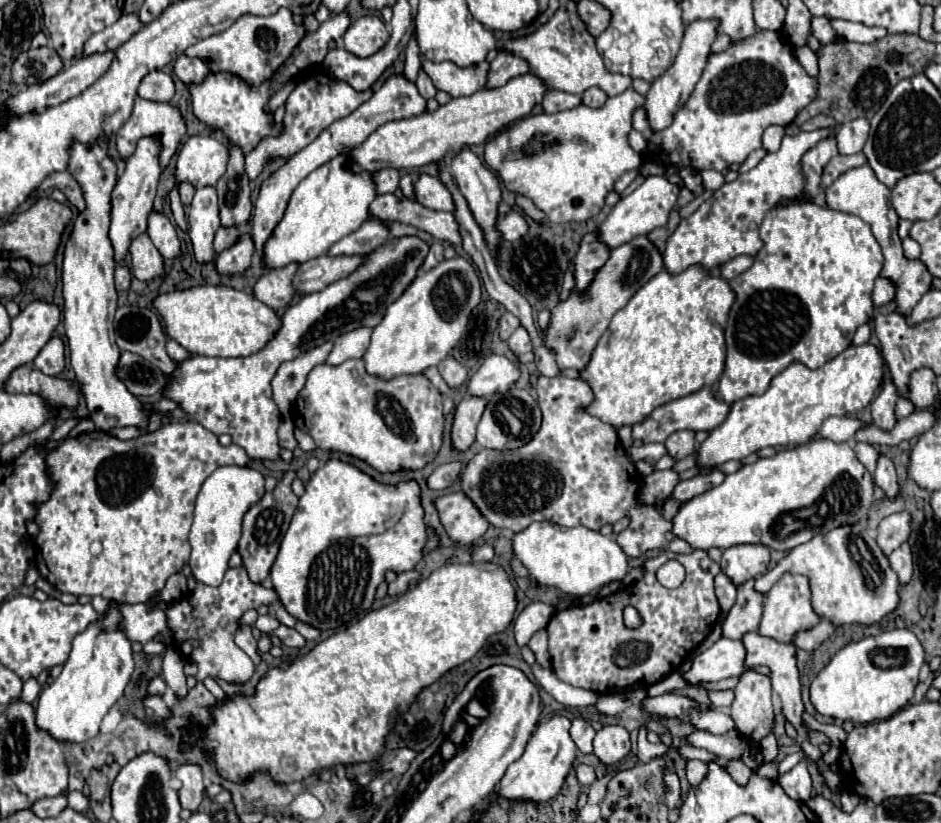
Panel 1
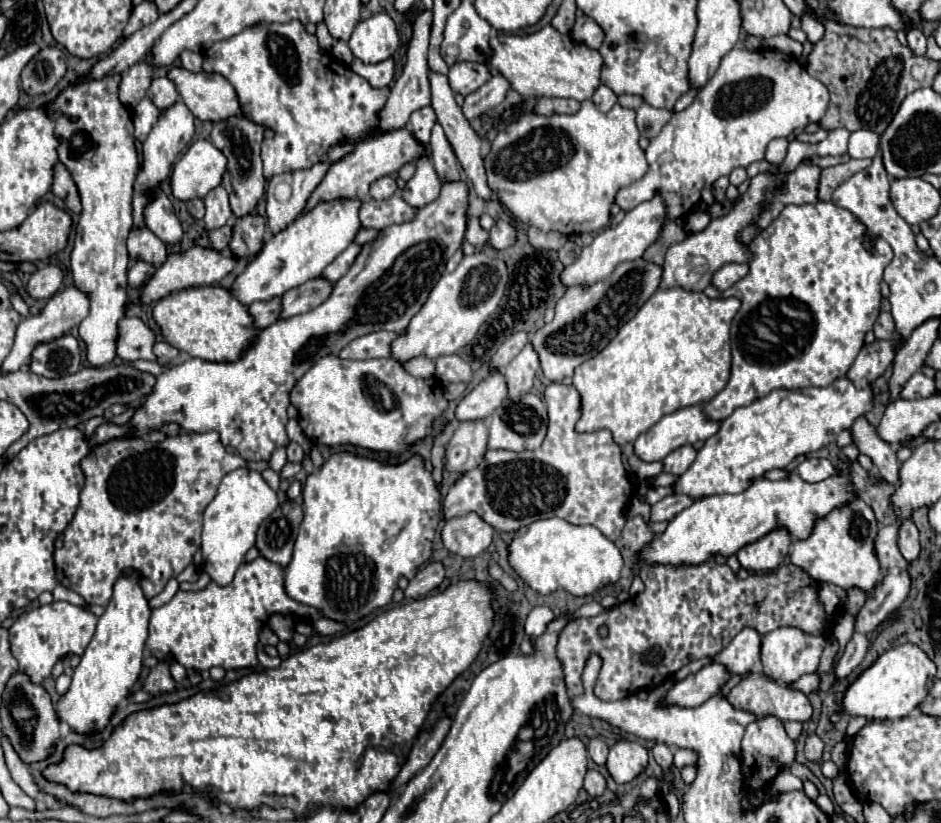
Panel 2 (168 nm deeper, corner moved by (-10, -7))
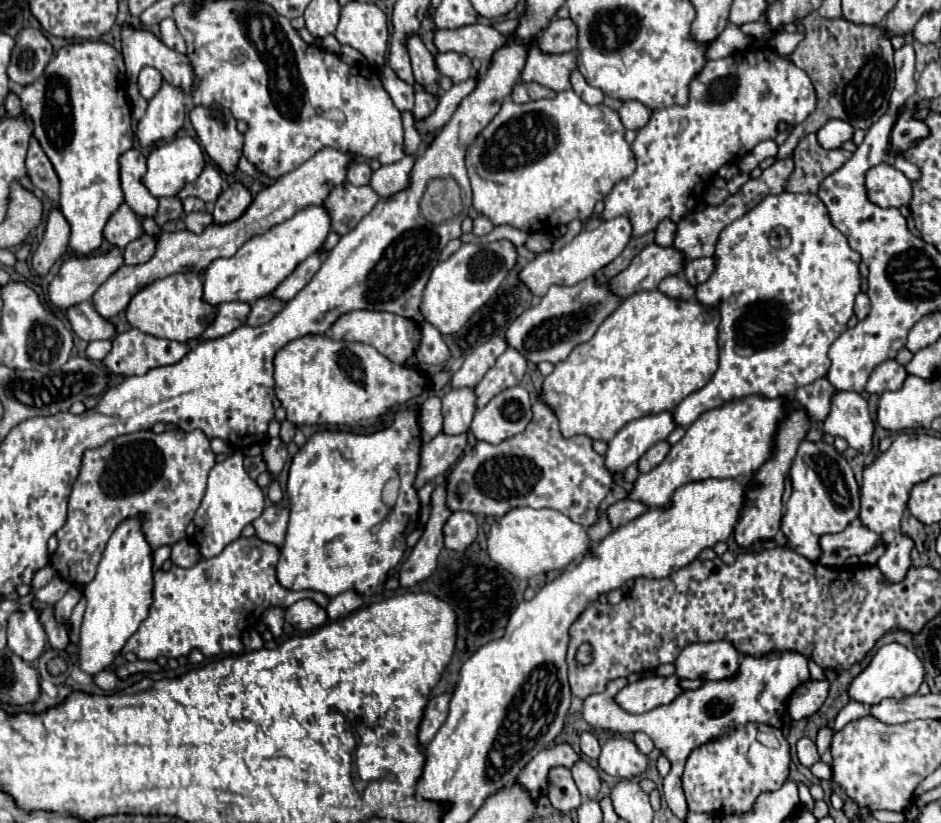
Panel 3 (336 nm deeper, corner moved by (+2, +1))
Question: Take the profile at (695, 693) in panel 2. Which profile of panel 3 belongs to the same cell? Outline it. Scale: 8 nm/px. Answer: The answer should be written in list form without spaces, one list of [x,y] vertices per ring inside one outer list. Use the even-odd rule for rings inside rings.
[[[676,673],[670,677],[654,675],[626,685],[616,695],[616,703],[628,713],[646,713],[658,705],[674,701],[682,691],[684,689],[680,687],[680,677]]]

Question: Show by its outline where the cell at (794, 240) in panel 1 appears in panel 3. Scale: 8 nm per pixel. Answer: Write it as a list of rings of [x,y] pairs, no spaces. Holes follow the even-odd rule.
[[[780,193],[780,195],[766,195],[762,199],[760,205],[756,205],[750,213],[746,213],[742,219],[730,223],[722,233],[720,233],[720,239],[718,239],[718,245],[716,245],[716,253],[714,253],[714,259],[716,259],[716,271],[714,275],[696,287],[696,299],[706,305],[706,307],[712,307],[712,305],[718,305],[718,311],[720,311],[720,325],[718,325],[718,349],[720,349],[720,361],[718,361],[718,369],[716,373],[712,375],[712,379],[700,389],[700,391],[694,391],[690,393],[674,411],[674,421],[678,425],[692,425],[704,411],[710,411],[710,409],[716,409],[722,405],[722,401],[732,401],[732,399],[738,399],[738,397],[748,397],[748,395],[754,395],[754,393],[760,393],[760,395],[766,395],[766,397],[778,397],[778,395],[790,395],[794,389],[802,387],[802,385],[808,385],[808,383],[814,383],[816,379],[824,377],[830,369],[830,359],[828,359],[828,349],[830,345],[848,329],[848,319],[854,315],[854,297],[860,293],[860,261],[862,257],[850,249],[848,245],[848,239],[844,233],[840,233],[834,223],[830,221],[830,215],[828,215],[828,209],[826,205],[822,203],[822,199],[818,195],[812,195],[812,193],[804,193],[804,195],[796,195],[796,193]]]

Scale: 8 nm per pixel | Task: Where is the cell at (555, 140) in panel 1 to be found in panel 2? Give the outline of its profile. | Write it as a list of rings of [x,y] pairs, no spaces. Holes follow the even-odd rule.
[[[592,99],[582,101],[582,107],[572,115],[554,113],[544,117],[522,113],[518,119],[508,123],[502,133],[498,131],[490,153],[484,157],[488,187],[518,221],[538,227],[544,233],[558,231],[562,235],[574,235],[602,231],[610,223],[610,205],[614,203],[618,189],[638,181],[648,171],[644,151],[638,145],[640,133],[634,117],[636,111],[622,105],[614,105],[608,113],[600,113]]]

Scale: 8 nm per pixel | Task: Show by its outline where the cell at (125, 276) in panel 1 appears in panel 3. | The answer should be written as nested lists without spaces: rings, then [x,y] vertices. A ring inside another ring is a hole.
[[[142,235],[140,239],[132,241],[126,249],[124,249],[124,265],[140,265],[146,263],[152,255],[154,255],[156,243],[150,235]]]

